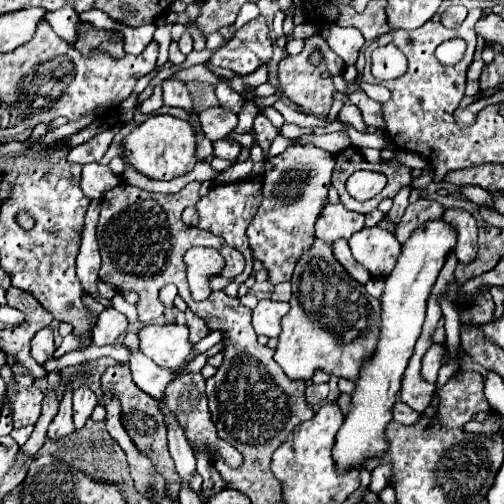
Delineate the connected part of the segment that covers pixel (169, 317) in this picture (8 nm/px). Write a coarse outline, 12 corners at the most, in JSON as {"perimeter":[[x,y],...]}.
{"perimeter":[[174,284],[160,290],[166,323],[175,322],[174,298],[178,294]]}

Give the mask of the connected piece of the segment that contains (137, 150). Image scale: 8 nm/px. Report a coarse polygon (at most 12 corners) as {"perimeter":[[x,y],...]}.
{"perimeter":[[158,114],[124,140],[130,166],[154,180],[188,174],[190,122]]}

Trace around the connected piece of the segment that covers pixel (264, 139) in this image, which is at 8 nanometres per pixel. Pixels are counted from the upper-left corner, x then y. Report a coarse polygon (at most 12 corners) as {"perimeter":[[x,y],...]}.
{"perimeter":[[256,116],[252,130],[264,152],[272,144],[272,134],[278,130],[270,120]]}

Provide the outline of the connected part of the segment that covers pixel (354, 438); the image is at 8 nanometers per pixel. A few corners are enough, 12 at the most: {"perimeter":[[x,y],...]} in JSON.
{"perimeter":[[426,222],[380,298],[376,356],[336,434],[338,470],[386,452],[404,368],[456,232]]}

